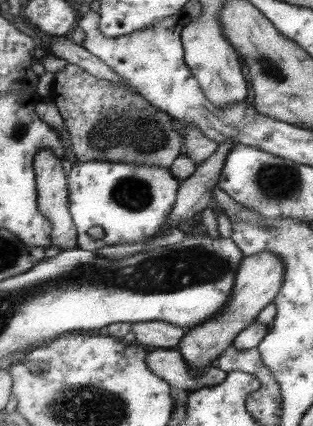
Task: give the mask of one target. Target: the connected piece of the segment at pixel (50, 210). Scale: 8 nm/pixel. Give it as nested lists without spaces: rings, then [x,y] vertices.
[[[41,148],[34,155],[34,173],[37,175],[38,208],[52,223],[52,245],[59,248],[71,249],[78,247],[78,230],[70,212],[70,190],[67,185],[67,175],[61,165],[63,158],[56,156],[51,148]]]

